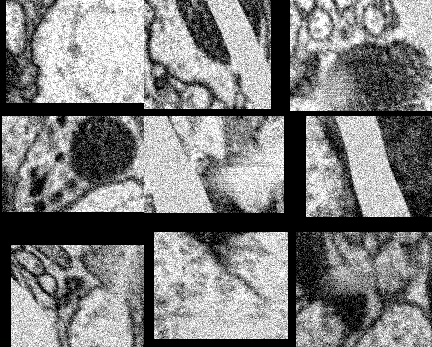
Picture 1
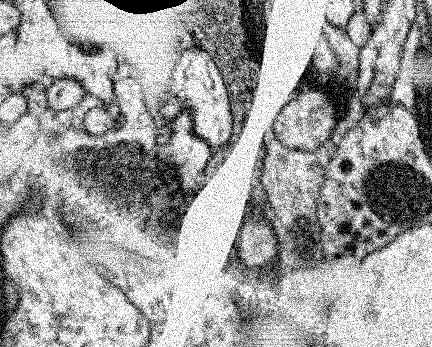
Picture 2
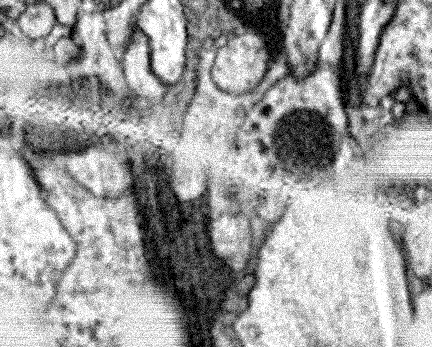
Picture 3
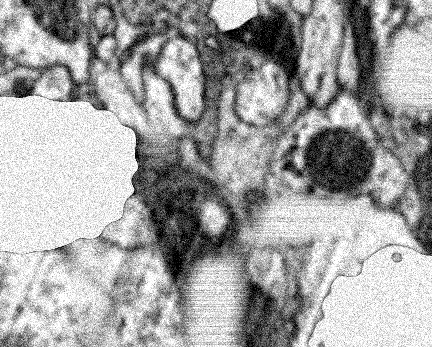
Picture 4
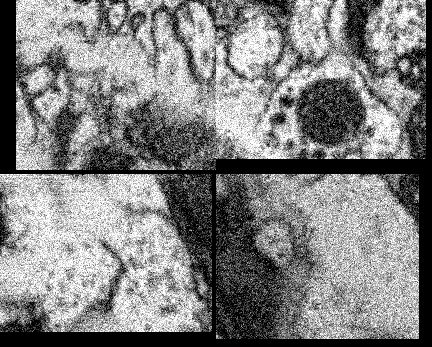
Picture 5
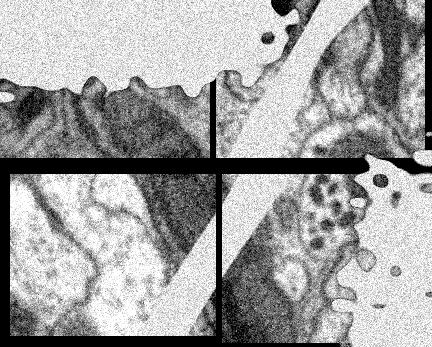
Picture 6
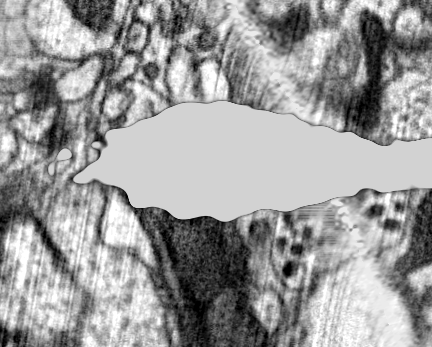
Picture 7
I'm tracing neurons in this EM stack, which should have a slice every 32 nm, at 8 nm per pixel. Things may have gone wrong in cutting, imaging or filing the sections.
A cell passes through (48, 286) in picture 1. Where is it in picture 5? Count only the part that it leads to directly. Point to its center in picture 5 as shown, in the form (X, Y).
(117, 14)

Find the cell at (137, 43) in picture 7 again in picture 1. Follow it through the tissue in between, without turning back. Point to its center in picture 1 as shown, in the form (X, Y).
(28, 260)

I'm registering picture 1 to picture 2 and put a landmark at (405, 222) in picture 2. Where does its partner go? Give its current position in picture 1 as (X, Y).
(101, 177)

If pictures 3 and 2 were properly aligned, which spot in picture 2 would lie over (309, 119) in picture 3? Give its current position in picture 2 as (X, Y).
(396, 169)

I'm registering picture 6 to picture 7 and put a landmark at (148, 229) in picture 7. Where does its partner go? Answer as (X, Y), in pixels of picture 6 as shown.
(141, 185)

